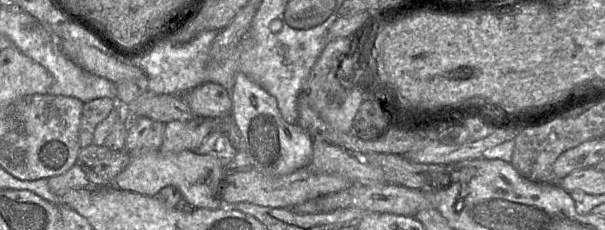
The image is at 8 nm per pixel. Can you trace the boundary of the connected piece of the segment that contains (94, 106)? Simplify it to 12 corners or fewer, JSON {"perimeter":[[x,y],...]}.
{"perimeter":[[111,98],[83,104],[81,149],[93,144],[96,127],[117,108]]}

